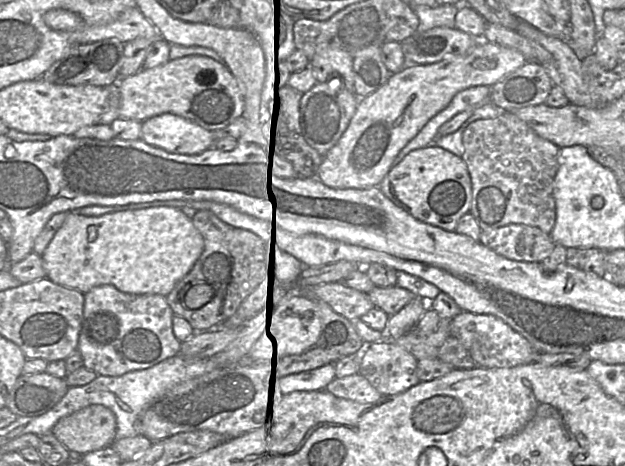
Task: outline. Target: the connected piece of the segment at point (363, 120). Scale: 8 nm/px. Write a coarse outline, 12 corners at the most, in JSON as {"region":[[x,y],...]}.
{"region":[[481,39],[360,99],[320,180],[378,187],[458,92],[527,62]]}

